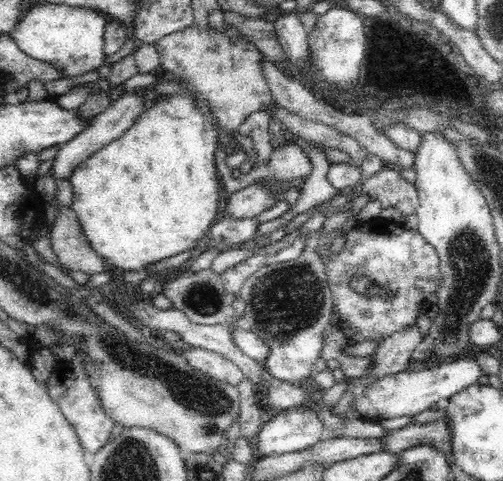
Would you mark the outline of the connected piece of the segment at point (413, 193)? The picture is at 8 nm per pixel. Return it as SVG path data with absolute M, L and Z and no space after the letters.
M384 165L381 170L362 182L356 196L367 194L370 200L379 200L382 208L399 208L403 217L416 214L419 195L416 186L401 176L400 169Z

